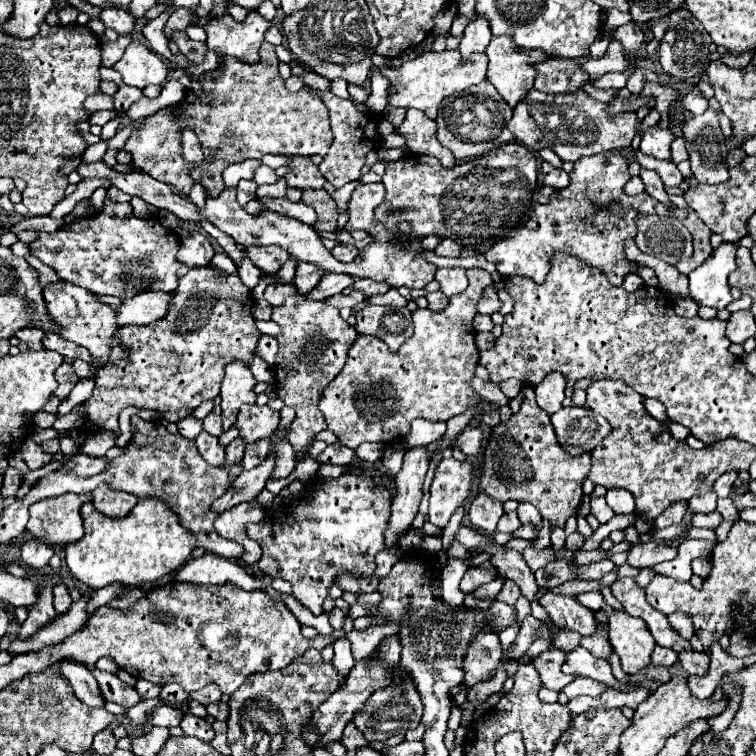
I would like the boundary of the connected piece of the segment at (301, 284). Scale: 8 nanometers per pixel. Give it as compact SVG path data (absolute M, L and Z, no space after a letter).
M298 264L298 270L292 278L292 286L296 286L298 294L308 294L322 278L322 272L318 272L318 268L312 268L312 264Z

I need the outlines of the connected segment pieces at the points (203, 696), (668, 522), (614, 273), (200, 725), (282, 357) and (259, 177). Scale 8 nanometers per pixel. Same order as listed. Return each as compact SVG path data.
M214 684L190 694L190 698L192 698L192 700L198 700L198 702L200 702L200 704L204 704L204 706L214 704L214 702L220 702L220 696L222 696L222 692L218 692L218 688L214 688Z
M676 502L676 504L672 504L672 506L662 514L662 516L658 516L658 518L656 518L654 528L664 528L664 526L672 526L672 524L680 522L686 510L688 510L686 502Z
M602 152L598 156L588 156L578 160L574 164L574 170L570 172L570 186L554 192L548 204L544 206L536 204L532 216L518 230L495 241L492 248L484 254L486 260L496 266L502 278L524 276L534 280L536 284L542 284L550 268L548 266L550 252L558 252L558 250L574 252L578 254L578 258L586 260L588 264L602 268L612 286L622 286L624 278L634 272L634 262L626 258L624 242L628 238L634 238L638 232L636 216L658 214L658 216L674 216L682 220L692 234L692 242L694 242L692 258L674 264L674 268L680 274L688 276L712 252L710 228L706 228L706 224L698 218L698 214L690 206L676 208L674 204L662 204L656 198L648 196L646 192L638 196L628 196L624 192L624 186L630 180L628 166L630 160L624 152Z
M190 712L184 714L184 718L180 722L180 728L184 730L186 736L194 736L194 738L204 740L204 742L210 742L214 738L212 726L204 718L198 718L198 716L190 714Z
M290 296L282 306L272 308L272 320L280 326L276 364L272 366L276 376L278 398L294 408L296 418L292 422L288 440L298 454L308 454L312 440L318 432L326 430L326 420L318 410L318 400L324 388L342 372L348 350L352 348L358 332L340 318L338 310L326 302L314 302L306 296Z
M260 166L256 172L254 172L254 178L252 178L256 184L274 184L278 178L274 174L274 170L270 170L268 166Z

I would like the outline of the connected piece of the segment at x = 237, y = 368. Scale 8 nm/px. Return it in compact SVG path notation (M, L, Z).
M228 364L224 368L224 380L220 386L220 398L222 398L222 428L224 432L236 422L236 416L240 412L242 404L254 404L256 394L252 388L256 386L256 380L246 364Z

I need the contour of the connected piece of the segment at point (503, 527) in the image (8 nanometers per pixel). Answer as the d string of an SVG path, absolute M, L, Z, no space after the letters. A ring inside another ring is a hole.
M508 512L508 514L504 514L502 518L500 518L500 522L498 522L498 532L516 532L520 528L520 520L518 520L518 516L516 516L516 512Z

